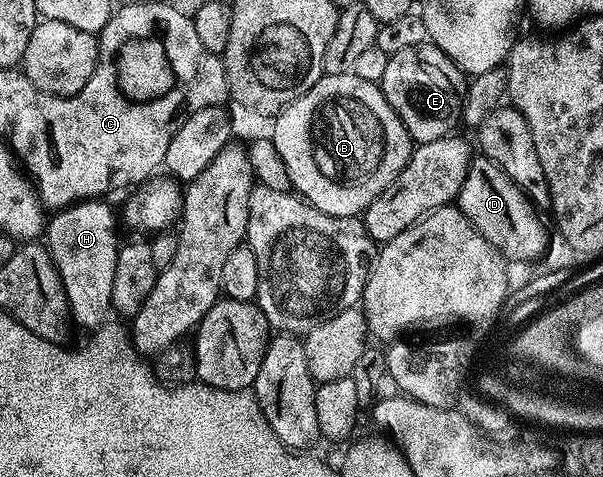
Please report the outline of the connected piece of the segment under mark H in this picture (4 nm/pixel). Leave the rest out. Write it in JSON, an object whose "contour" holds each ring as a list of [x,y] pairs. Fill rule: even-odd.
{"contour":[[[102,199],[81,200],[68,208],[58,209],[45,224],[45,247],[57,266],[65,286],[71,319],[88,330],[108,323],[112,315],[113,270],[117,270],[120,243],[115,240],[115,220],[111,208]]]}

